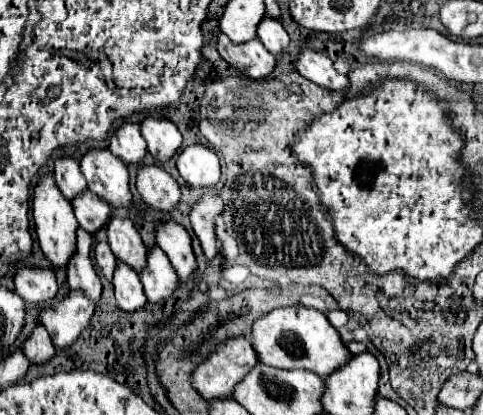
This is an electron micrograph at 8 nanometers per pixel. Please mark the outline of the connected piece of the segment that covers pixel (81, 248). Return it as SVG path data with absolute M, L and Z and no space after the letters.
M79 228L77 230L77 254L75 254L75 260L71 260L67 266L67 280L69 280L71 290L81 290L87 300L99 302L101 280L89 258L91 246L93 246L93 236L87 234L83 228Z

